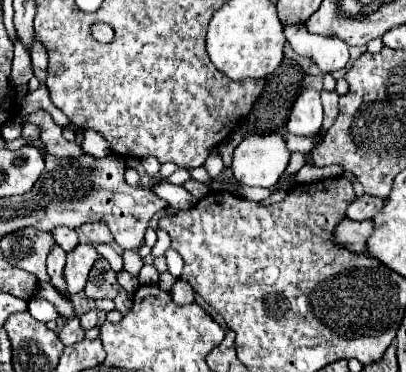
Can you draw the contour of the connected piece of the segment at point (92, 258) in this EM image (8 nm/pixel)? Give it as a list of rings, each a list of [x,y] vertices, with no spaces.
[[[80,244],[66,256],[64,266],[64,282],[66,282],[66,296],[72,298],[74,294],[84,290],[86,278],[94,262],[98,260],[98,252],[92,244]]]

